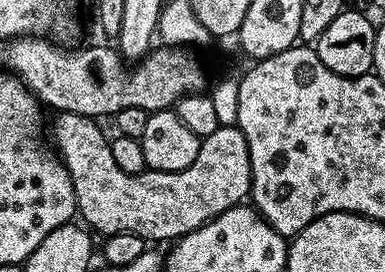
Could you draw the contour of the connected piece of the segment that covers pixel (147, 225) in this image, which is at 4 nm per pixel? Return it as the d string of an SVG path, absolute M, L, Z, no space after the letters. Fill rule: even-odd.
M59 112L52 123L54 150L70 173L74 185L74 197L79 218L84 218L93 232L101 231L101 236L121 235L122 232L136 235L139 239L168 239L175 241L186 233L206 225L214 217L226 213L226 209L239 207L249 198L252 190L252 170L250 169L250 149L240 128L233 125L214 129L214 133L203 136L198 149L198 157L181 171L150 171L131 175L122 173L114 162L111 142L104 140L104 131L95 118L78 113Z

